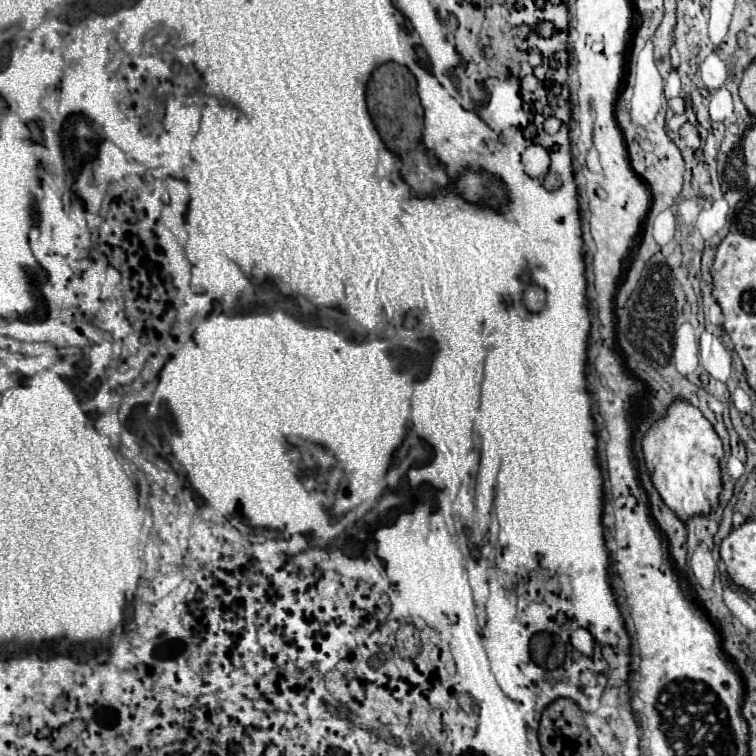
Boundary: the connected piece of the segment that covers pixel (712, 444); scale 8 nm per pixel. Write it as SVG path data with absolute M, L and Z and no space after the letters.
M675 399L665 415L651 423L643 435L643 453L655 489L679 519L687 521L697 513L709 513L717 507L721 493L719 461L723 457L723 447L713 425L695 405L685 399Z

